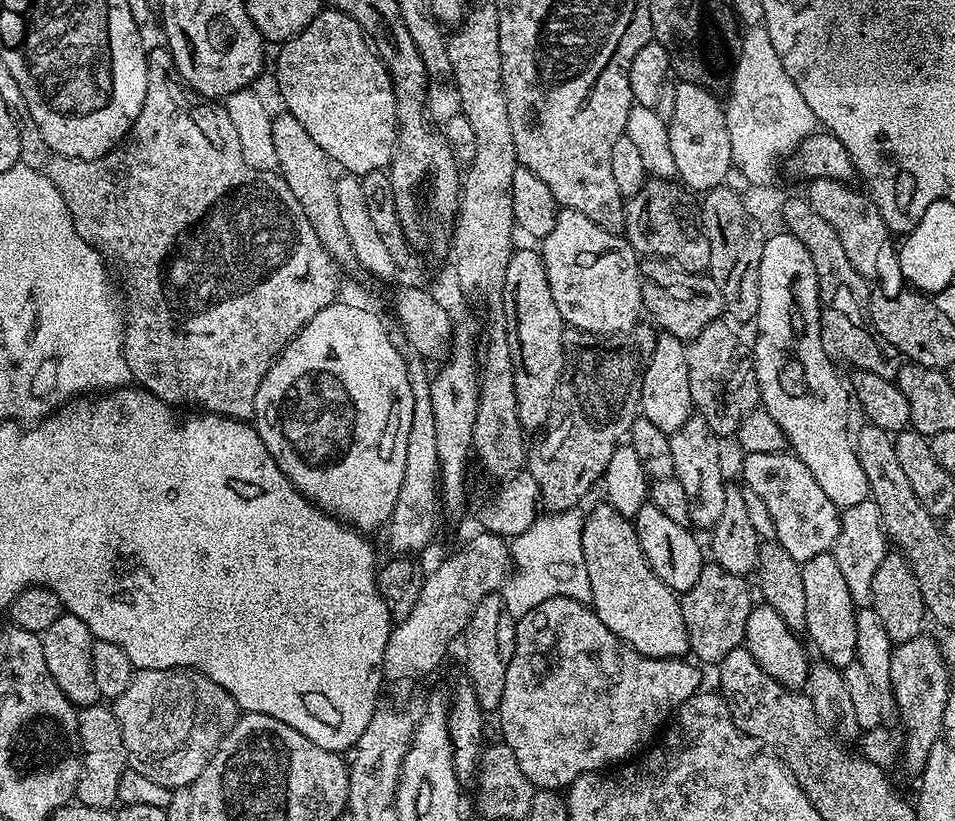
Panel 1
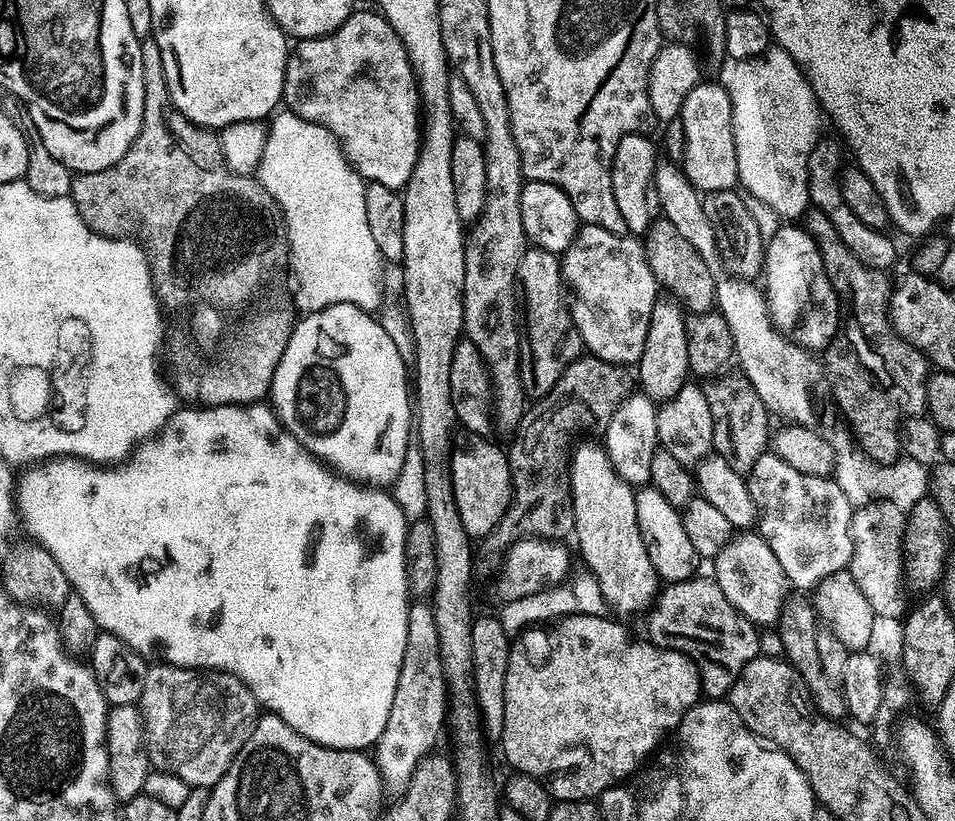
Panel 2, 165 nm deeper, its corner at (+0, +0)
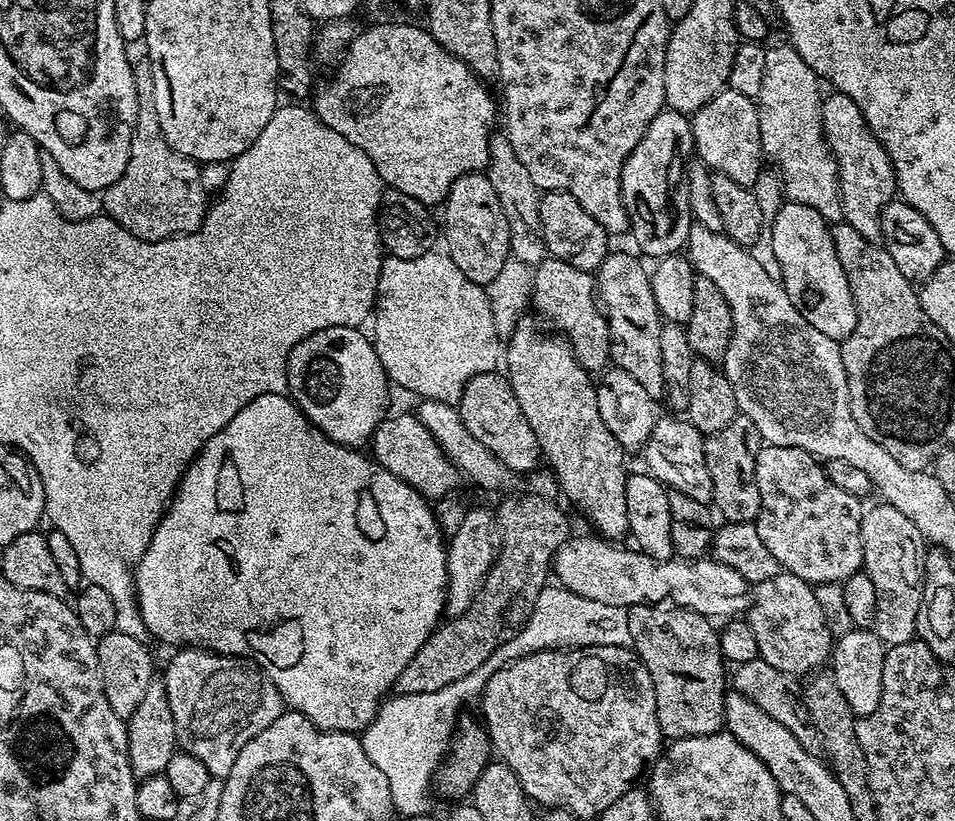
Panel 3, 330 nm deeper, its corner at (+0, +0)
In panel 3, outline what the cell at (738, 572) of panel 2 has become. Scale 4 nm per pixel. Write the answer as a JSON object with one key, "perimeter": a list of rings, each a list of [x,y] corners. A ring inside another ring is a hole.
{"perimeter":[[[782,570],[774,578],[755,585],[750,592],[746,621],[754,632],[759,659],[770,662],[774,670],[782,670],[793,678],[804,678],[829,663],[834,638],[822,618],[822,606],[818,606],[818,601],[814,599],[813,585],[807,584],[802,578]]]}

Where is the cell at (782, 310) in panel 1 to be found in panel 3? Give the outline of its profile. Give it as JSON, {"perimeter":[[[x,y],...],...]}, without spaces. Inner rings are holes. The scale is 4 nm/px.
{"perimeter":[[[784,202],[773,218],[773,254],[781,264],[779,281],[783,284],[790,302],[826,338],[843,342],[856,328],[856,307],[850,294],[850,282],[838,262],[834,250],[832,230],[827,220],[805,204]]]}

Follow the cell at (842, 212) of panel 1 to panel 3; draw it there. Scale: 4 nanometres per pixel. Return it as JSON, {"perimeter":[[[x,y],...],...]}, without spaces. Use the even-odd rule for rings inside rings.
{"perimeter":[[[835,90],[829,93],[822,100],[822,126],[824,140],[836,159],[836,165],[840,167],[840,215],[843,223],[854,226],[854,230],[858,230],[858,234],[862,234],[866,242],[880,244],[880,215],[898,192],[892,160],[868,128],[862,110],[858,110],[858,102]]]}

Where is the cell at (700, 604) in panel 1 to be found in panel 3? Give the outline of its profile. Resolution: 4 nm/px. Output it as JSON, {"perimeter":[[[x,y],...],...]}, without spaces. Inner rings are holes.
{"perimeter":[[[635,604],[628,609],[628,625],[632,648],[646,666],[654,682],[656,713],[661,737],[669,741],[687,736],[705,736],[721,731],[724,723],[724,697],[726,695],[726,659],[720,649],[720,633],[709,617],[685,608]]]}

